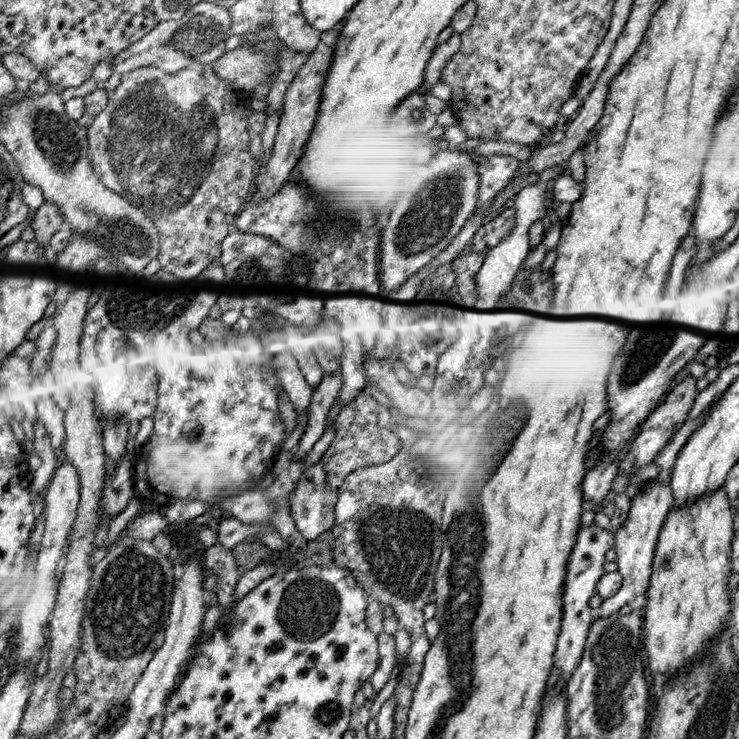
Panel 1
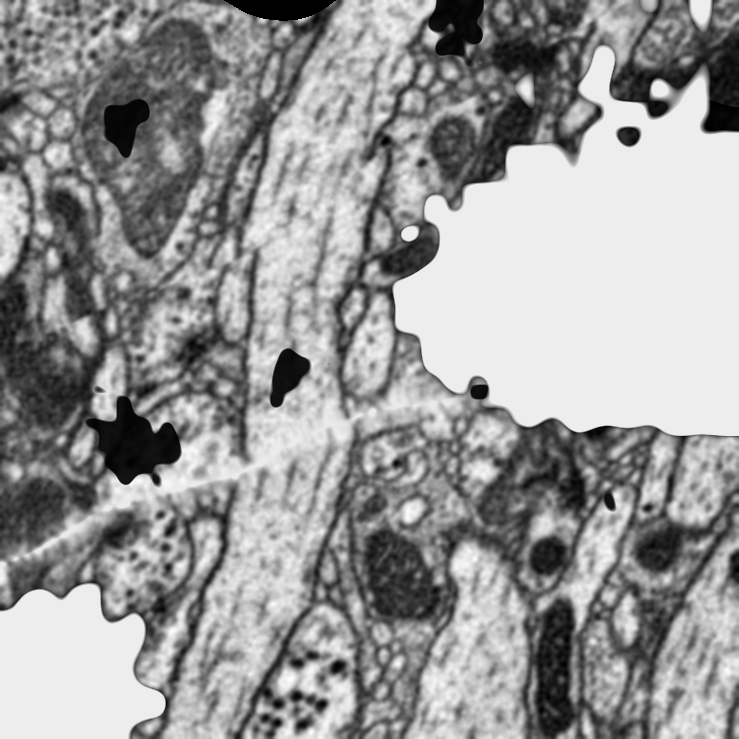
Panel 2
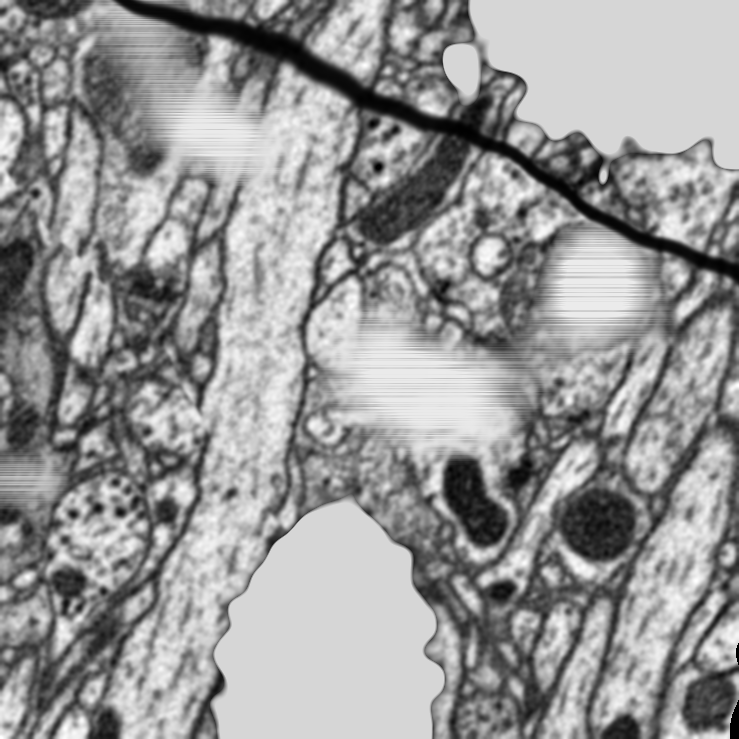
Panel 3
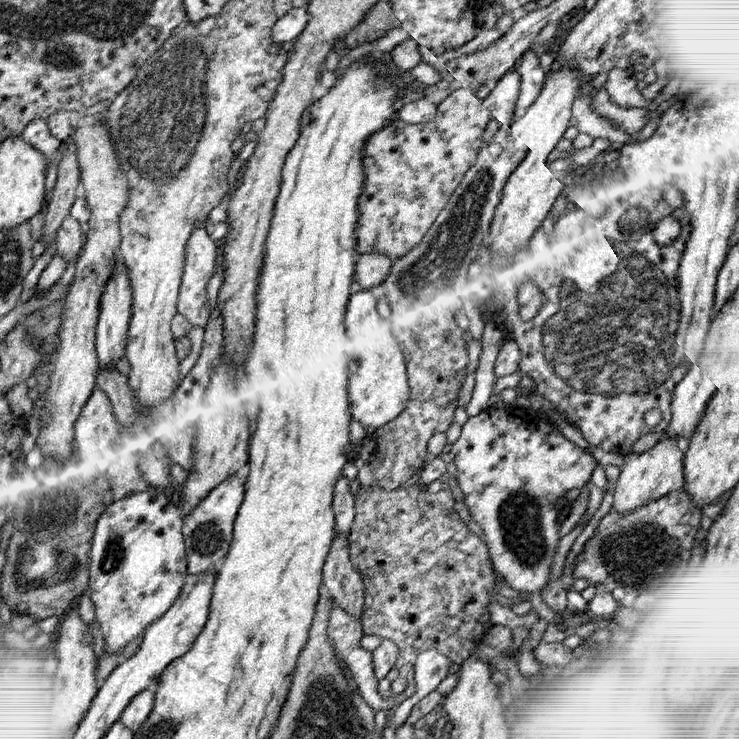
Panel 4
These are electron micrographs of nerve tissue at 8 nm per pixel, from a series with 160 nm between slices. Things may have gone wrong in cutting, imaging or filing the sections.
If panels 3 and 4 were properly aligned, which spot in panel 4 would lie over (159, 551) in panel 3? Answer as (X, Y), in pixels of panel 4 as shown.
(202, 582)

